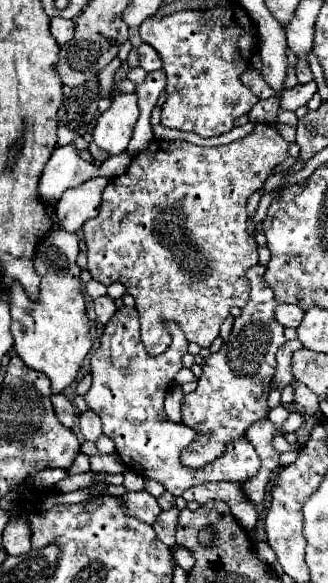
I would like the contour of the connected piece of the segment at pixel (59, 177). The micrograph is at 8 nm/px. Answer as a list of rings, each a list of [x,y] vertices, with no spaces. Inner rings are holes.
[[[68,144],[68,146],[62,146],[62,148],[56,148],[48,160],[48,164],[44,166],[44,172],[40,176],[40,182],[38,182],[38,194],[40,194],[40,200],[50,208],[54,210],[54,206],[58,204],[60,196],[64,194],[64,190],[68,188],[76,188],[80,186],[80,182],[86,182],[90,178],[98,178],[98,176],[106,176],[106,178],[114,178],[118,174],[124,174],[124,170],[128,168],[130,164],[130,154],[124,152],[124,154],[118,154],[116,158],[108,158],[106,162],[102,162],[100,166],[92,164],[92,162],[86,162],[82,160],[78,154],[76,154],[76,148],[74,144]]]

